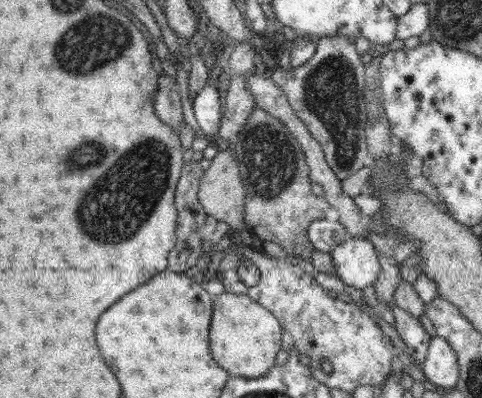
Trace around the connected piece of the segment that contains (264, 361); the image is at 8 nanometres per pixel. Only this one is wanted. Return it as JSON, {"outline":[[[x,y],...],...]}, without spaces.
{"outline":[[[224,291],[212,295],[213,314],[210,324],[211,354],[215,362],[225,368],[230,376],[245,379],[263,376],[275,364],[281,350],[280,322],[272,312],[245,295]]]}

